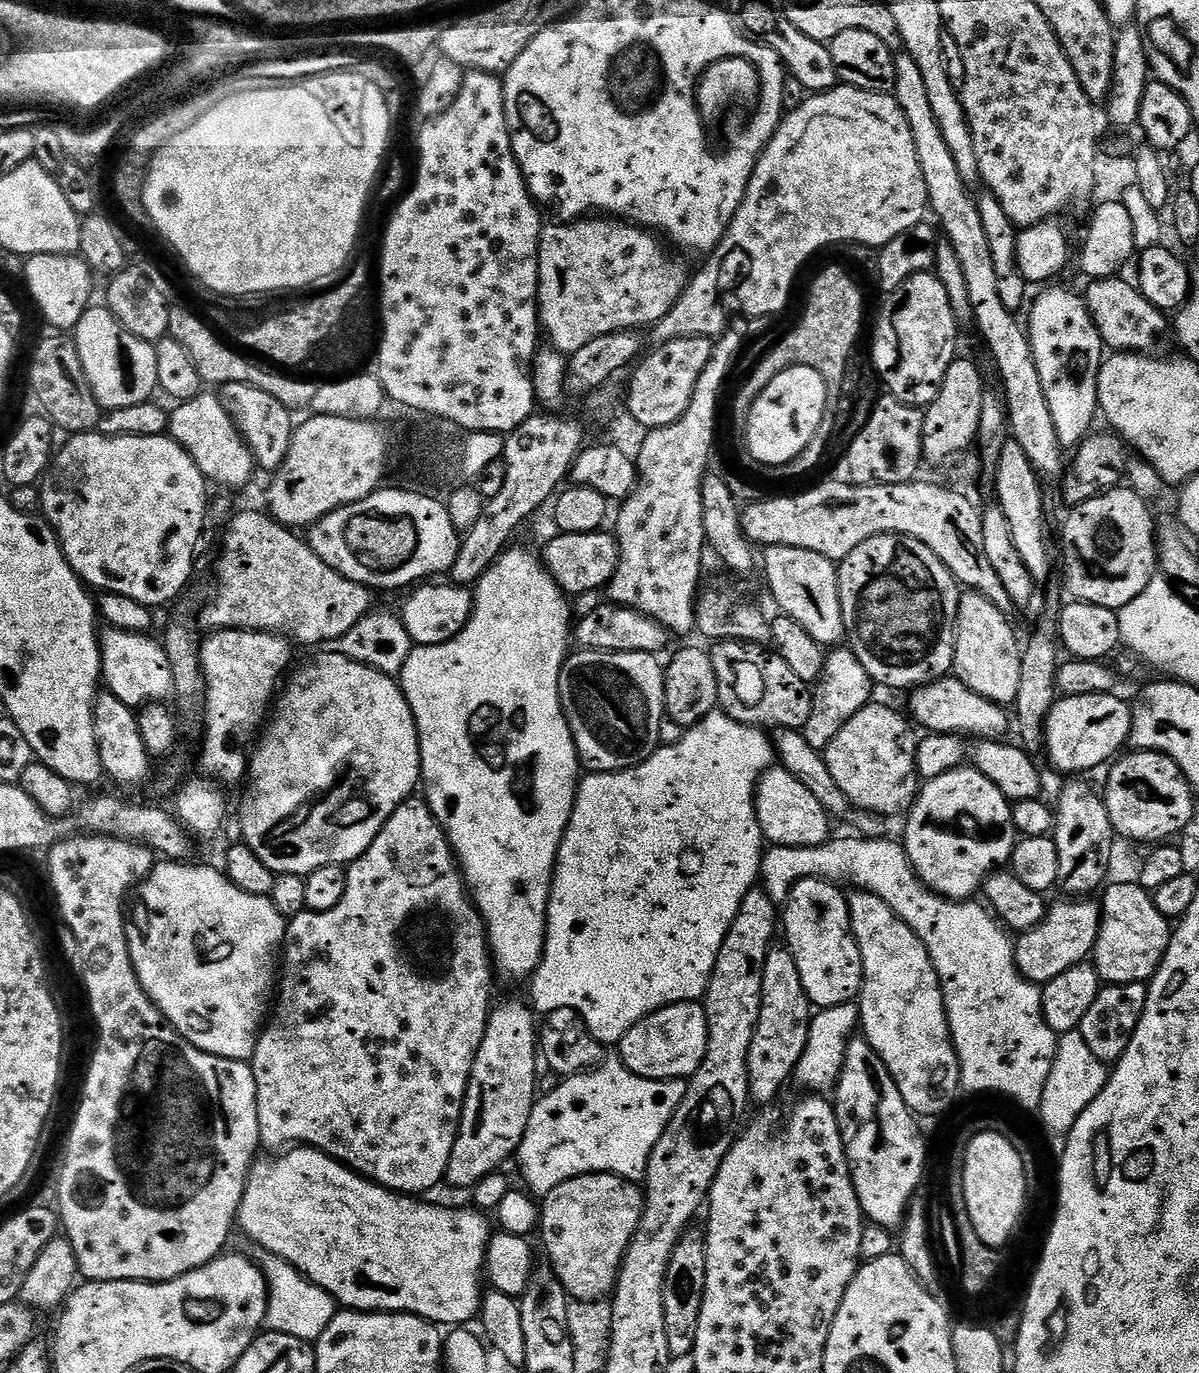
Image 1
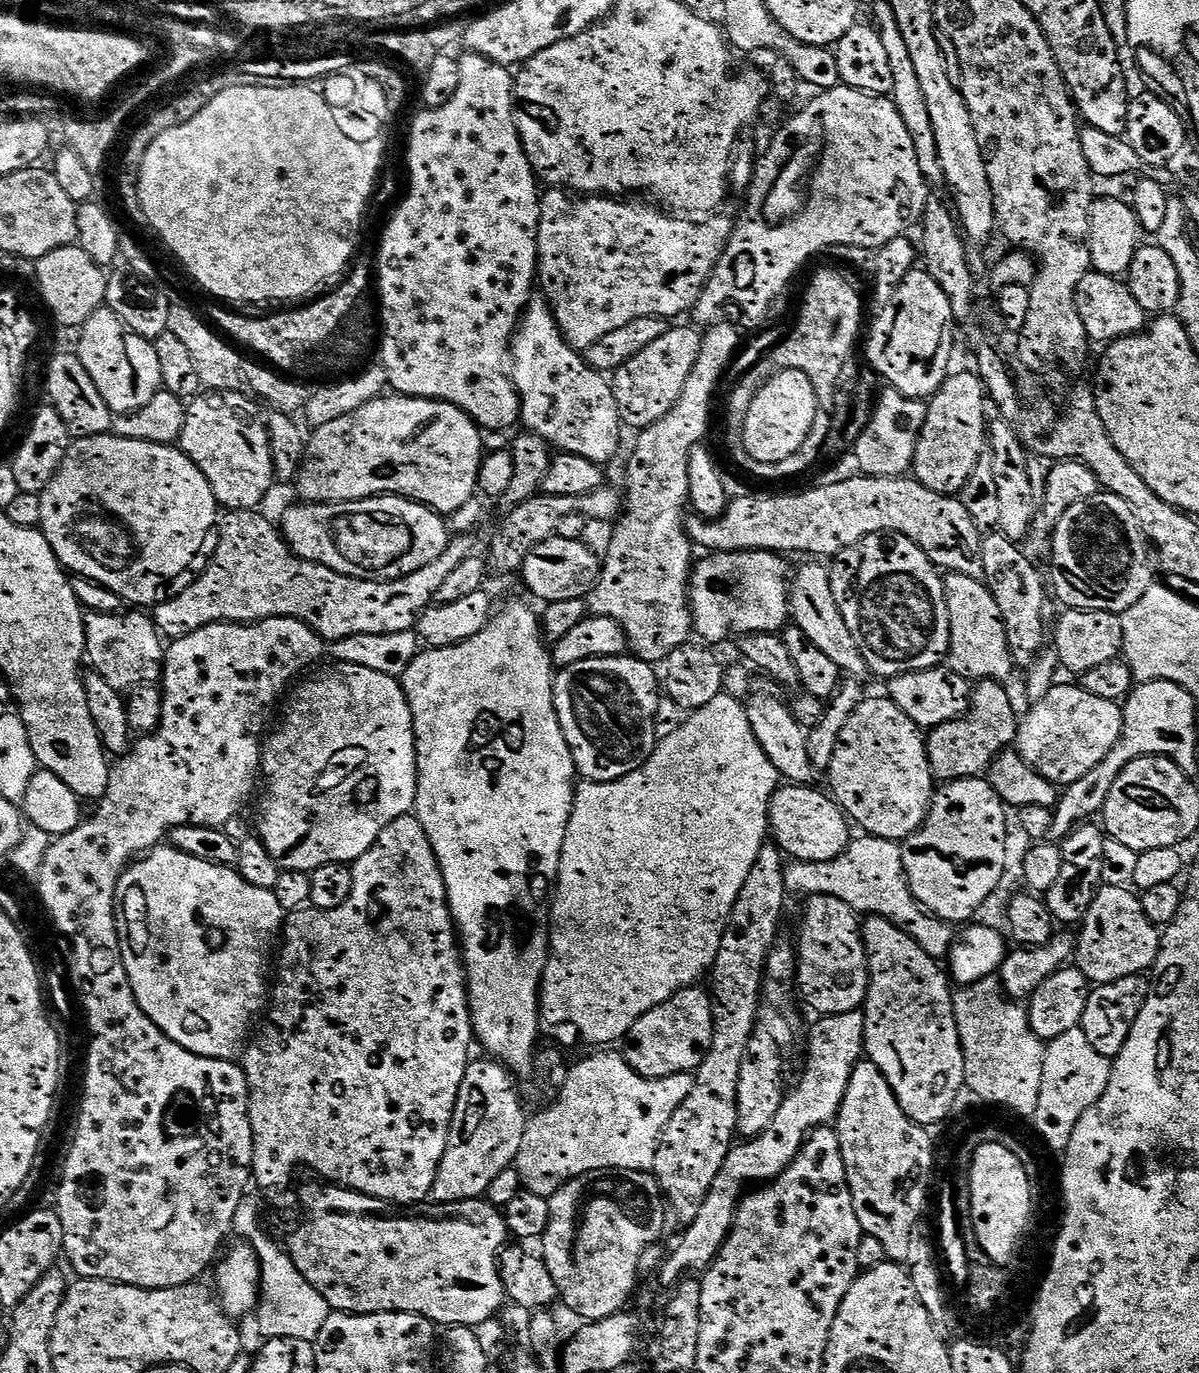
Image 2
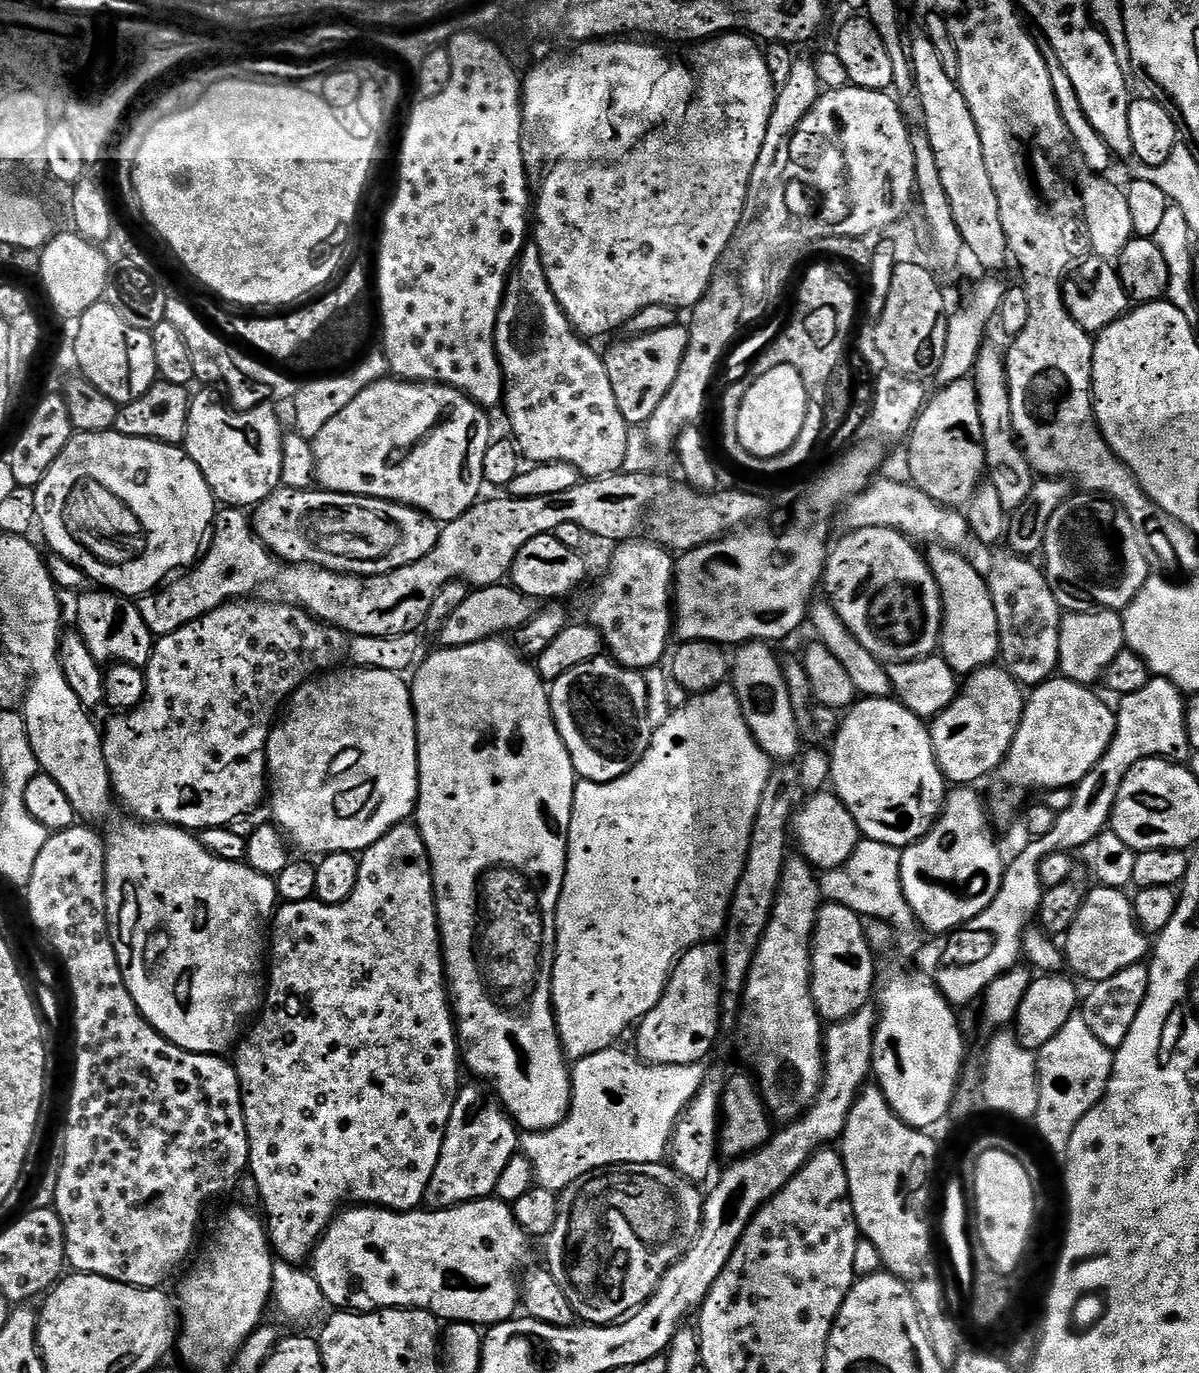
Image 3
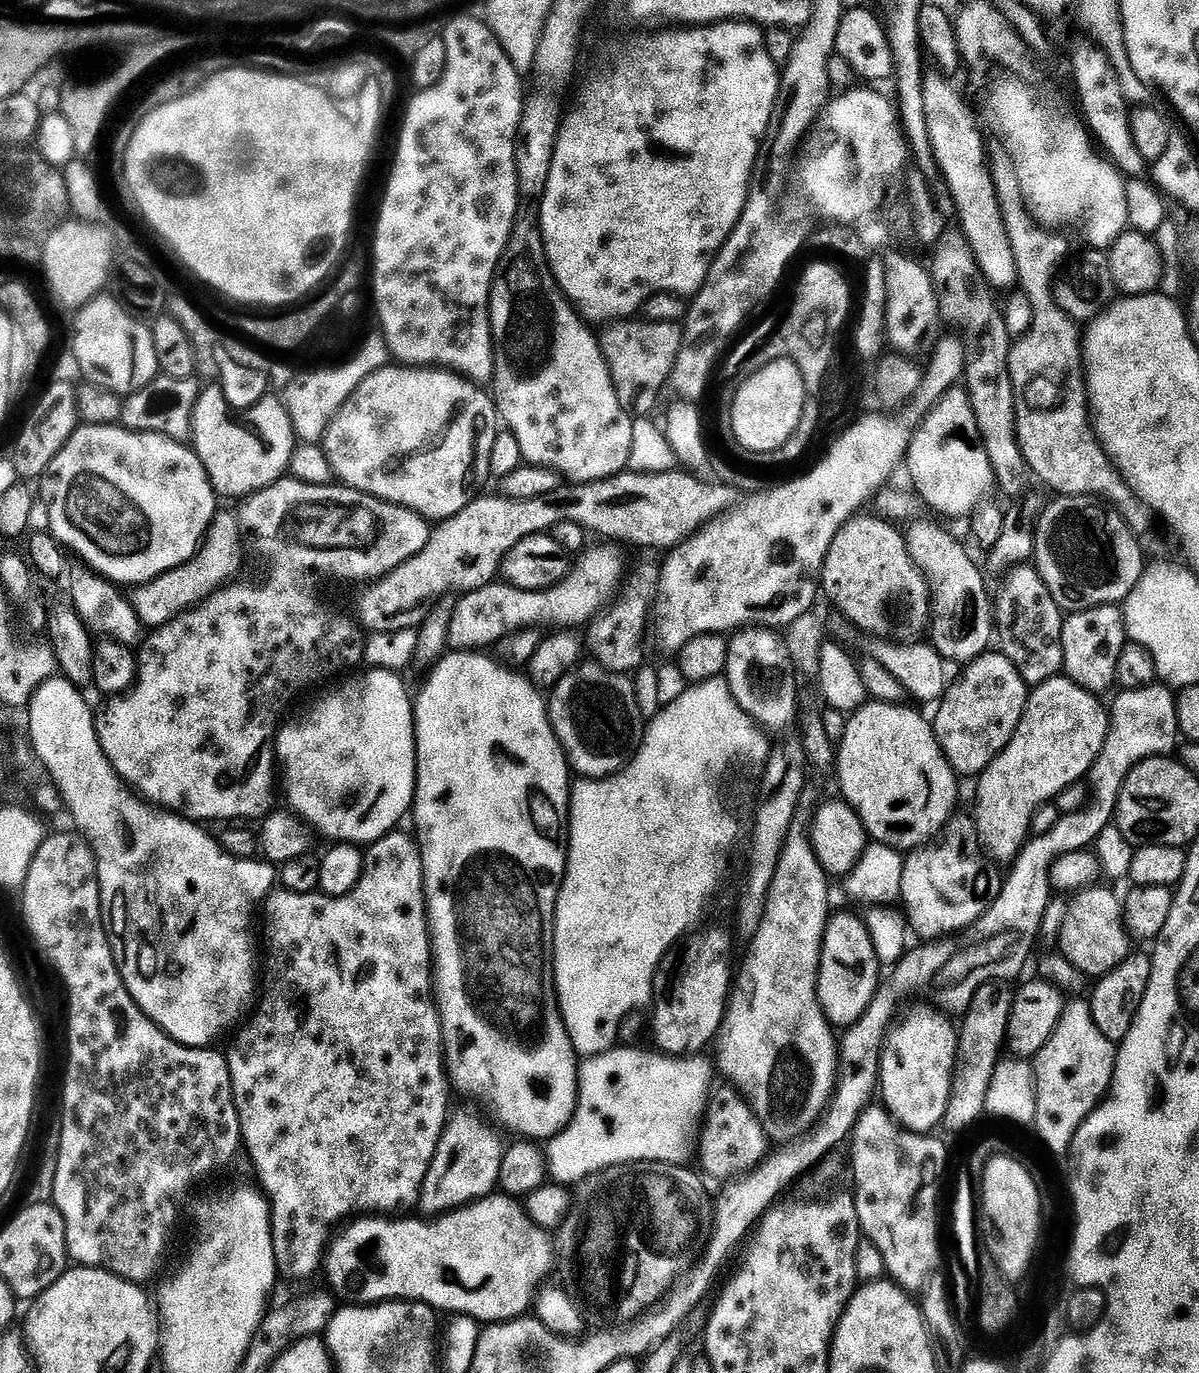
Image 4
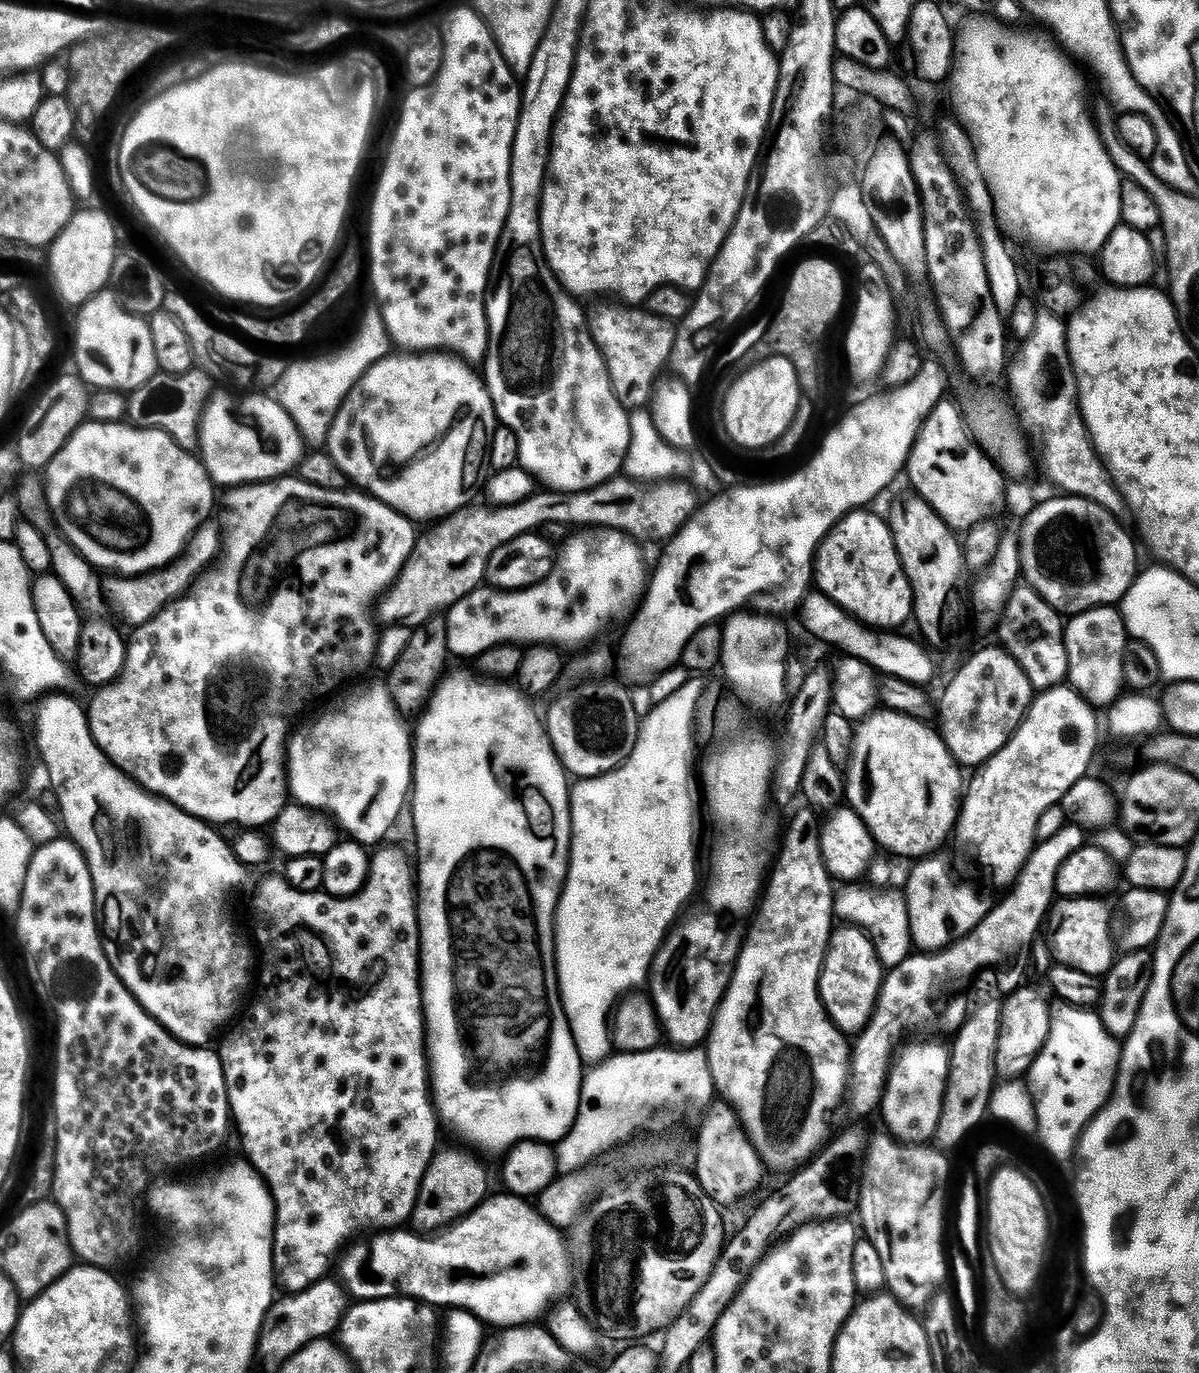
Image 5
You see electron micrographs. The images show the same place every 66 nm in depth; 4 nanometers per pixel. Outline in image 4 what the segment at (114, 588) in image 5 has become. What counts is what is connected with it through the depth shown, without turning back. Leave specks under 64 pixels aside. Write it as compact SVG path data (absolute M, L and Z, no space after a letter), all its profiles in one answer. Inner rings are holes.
M224 510L217 511L200 547L186 563L155 576L153 580L147 580L145 584L137 584L131 589L130 601L141 625L148 630L160 628L177 616L183 615L187 610L195 608L221 585L231 581L236 563L238 563L237 568L241 563L240 536L242 537L242 529L237 517L233 513L231 516Z

